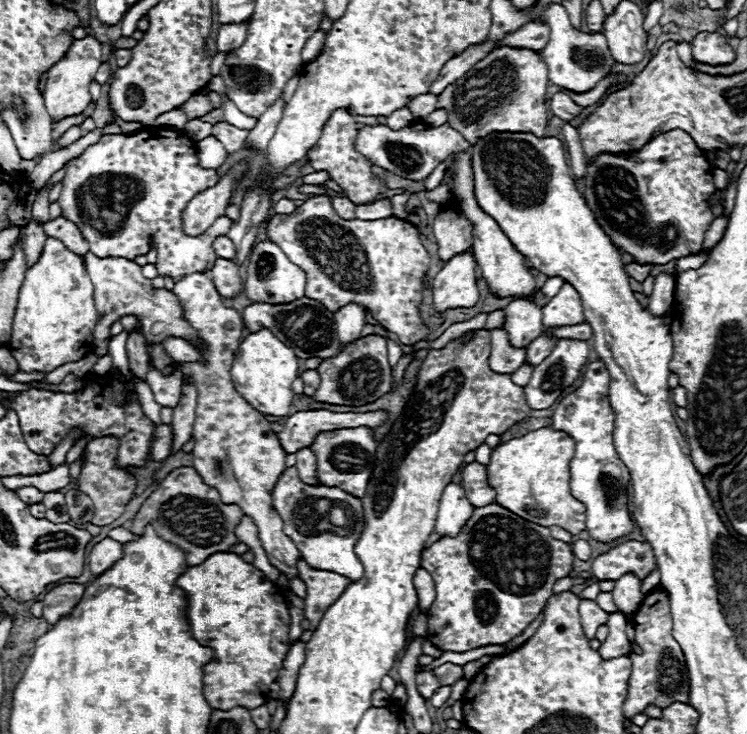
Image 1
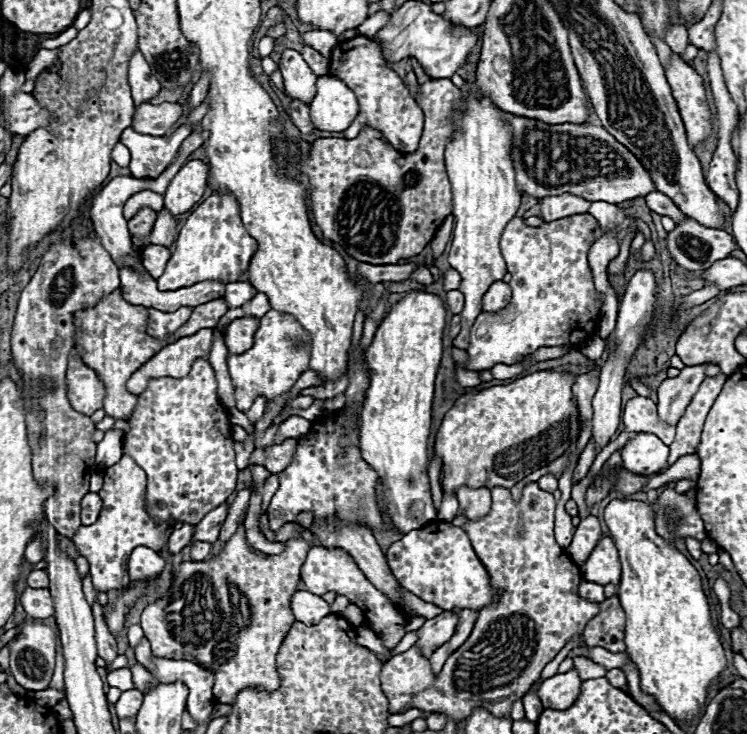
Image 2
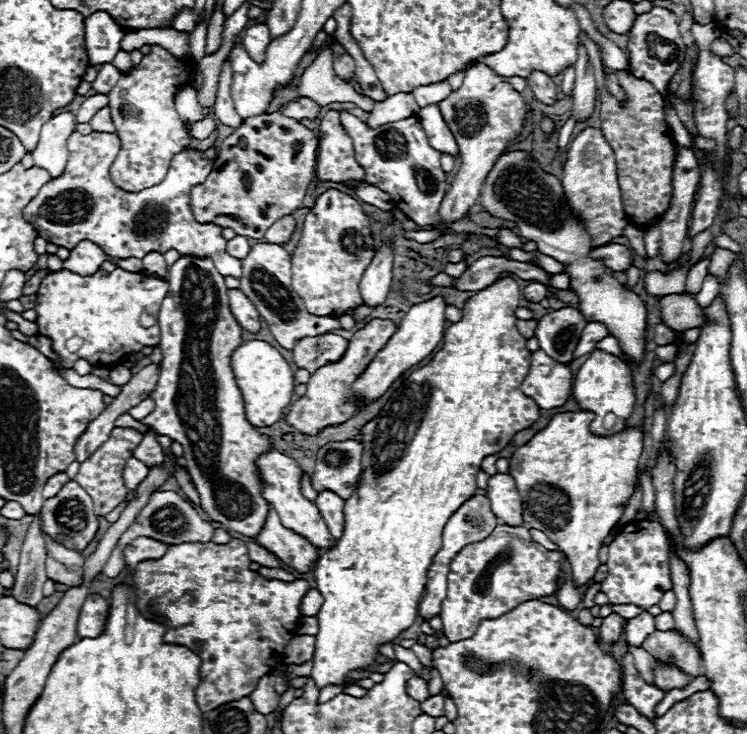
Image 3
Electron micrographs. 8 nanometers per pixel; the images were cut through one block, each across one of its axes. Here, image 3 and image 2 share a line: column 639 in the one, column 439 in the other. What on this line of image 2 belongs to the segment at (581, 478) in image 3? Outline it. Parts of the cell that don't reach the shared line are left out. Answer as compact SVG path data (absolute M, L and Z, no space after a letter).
M540 370L528 374L512 384L492 386L476 394L464 394L456 400L452 410L444 416L444 422L436 434L434 452L440 458L444 478L442 488L446 494L456 494L462 486L468 488L512 488L530 472L550 464L562 456L572 444L576 444L582 418L572 400L574 374Z

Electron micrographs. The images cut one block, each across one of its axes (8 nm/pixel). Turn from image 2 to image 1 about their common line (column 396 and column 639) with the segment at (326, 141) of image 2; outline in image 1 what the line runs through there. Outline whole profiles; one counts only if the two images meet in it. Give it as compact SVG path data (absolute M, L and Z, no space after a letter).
M670 130L662 136L656 136L638 152L598 156L598 160L586 170L584 198L616 248L628 252L640 264L666 264L674 258L692 256L702 250L704 234L714 220L708 204L714 192L716 186L712 182L712 168L704 156L704 150L698 148L692 136L688 136L684 130Z

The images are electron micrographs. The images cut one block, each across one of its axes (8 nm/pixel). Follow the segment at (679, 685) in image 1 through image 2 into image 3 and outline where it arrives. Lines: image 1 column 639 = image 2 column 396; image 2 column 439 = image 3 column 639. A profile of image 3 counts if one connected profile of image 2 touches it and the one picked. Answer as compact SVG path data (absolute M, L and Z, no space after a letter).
M626 654L622 660L622 694L628 704L632 704L642 716L654 718L654 706L662 700L662 690L656 686L646 684L644 680L636 680L634 660Z

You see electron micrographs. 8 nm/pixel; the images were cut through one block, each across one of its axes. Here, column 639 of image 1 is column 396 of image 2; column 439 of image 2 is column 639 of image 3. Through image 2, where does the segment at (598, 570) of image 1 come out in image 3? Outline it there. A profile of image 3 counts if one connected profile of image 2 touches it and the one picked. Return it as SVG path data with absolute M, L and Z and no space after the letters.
M634 520L620 528L608 550L608 576L602 582L602 592L610 604L636 604L644 610L658 604L662 594L672 588L668 538L658 522Z

